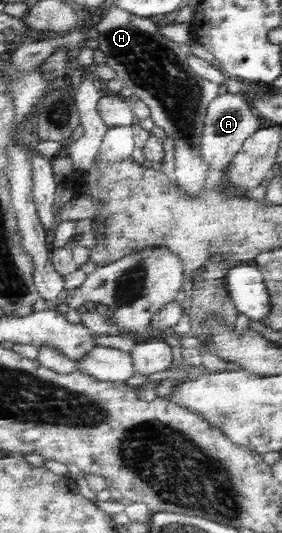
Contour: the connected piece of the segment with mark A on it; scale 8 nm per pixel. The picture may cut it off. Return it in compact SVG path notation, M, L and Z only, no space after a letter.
M225 90L207 106L202 134L198 143L199 157L208 172L225 170L232 157L240 150L246 138L265 124L252 112L246 97Z

